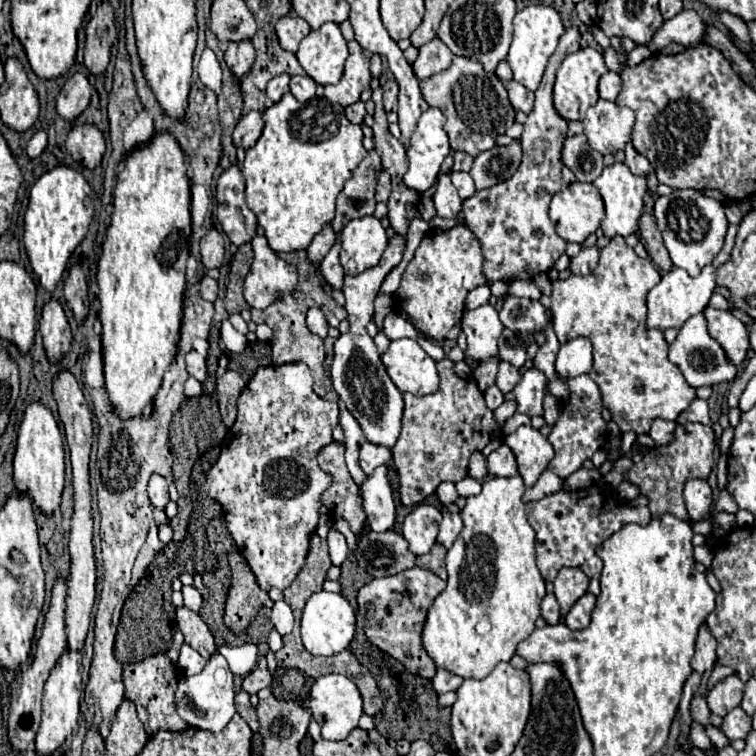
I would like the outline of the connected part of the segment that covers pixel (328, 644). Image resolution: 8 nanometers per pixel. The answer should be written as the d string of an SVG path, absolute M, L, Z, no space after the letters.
M314 593L304 607L304 615L302 615L302 641L304 647L312 653L312 655L334 655L340 653L342 649L346 649L354 637L356 631L356 613L350 607L348 599L342 593Z

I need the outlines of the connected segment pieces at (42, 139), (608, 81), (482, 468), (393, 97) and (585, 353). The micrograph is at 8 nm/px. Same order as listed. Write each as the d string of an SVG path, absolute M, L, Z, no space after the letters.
M34 135L30 141L28 141L28 147L26 147L26 151L28 151L28 157L38 157L42 151L44 151L44 147L46 147L46 135Z
M608 71L606 75L600 77L600 85L598 85L598 93L602 99L608 99L608 101L614 101L618 97L622 89L622 79L618 73L612 73Z
M480 451L472 453L470 457L470 465L468 465L468 475L476 481L484 481L486 475L488 475L488 469L486 469L486 459Z
M386 81L382 85L384 91L384 109L386 114L398 110L398 83L396 81Z
M584 337L568 341L560 347L556 357L556 371L560 375L582 375L592 367L592 343Z

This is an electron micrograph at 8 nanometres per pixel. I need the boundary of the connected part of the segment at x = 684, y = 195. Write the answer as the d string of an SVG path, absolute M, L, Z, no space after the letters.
M676 189L670 197L656 199L654 213L672 263L686 269L690 277L696 277L700 269L712 263L712 259L720 253L728 229L728 219L724 205L714 197L708 197L698 189Z

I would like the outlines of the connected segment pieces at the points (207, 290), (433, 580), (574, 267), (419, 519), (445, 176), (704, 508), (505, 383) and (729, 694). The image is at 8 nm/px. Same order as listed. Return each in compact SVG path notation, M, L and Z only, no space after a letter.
M204 275L204 279L200 281L200 295L206 301L216 301L216 297L218 297L218 281Z
M412 567L390 577L372 579L358 591L360 613L362 613L362 607L366 607L368 603L374 607L376 625L368 625L364 629L368 641L374 647L382 649L384 653L392 655L396 661L400 661L408 673L424 677L424 679L432 679L436 673L436 667L420 645L420 633L422 633L428 607L432 605L432 601L444 587L446 587L446 581L442 581L438 575L430 573L428 569Z
M596 245L592 247L582 247L582 251L572 257L570 261L570 271L574 275L586 275L586 273L592 273L598 265L598 257L600 257L600 249Z
M416 505L410 515L406 515L404 519L404 539L408 541L408 549L414 555L424 555L430 553L430 549L436 543L436 535L438 535L438 525L442 521L442 513L432 507L432 505Z
M450 171L442 173L438 177L436 191L434 191L434 207L436 207L438 215L446 217L446 219L458 217L458 213L462 209L462 199L458 197L458 191L454 189L454 185L450 181Z
M692 479L686 483L684 487L684 503L690 515L690 521L702 521L706 519L706 515L710 513L712 507L712 489L706 481L700 479Z
M500 361L498 375L496 375L496 385L502 393L510 393L510 389L514 389L514 385L518 385L520 379L522 377L520 377L520 371L516 367L512 367L506 361Z
M730 675L712 687L712 691L706 695L706 701L712 713L724 717L728 711L740 705L742 693L744 693L744 683L736 675Z

